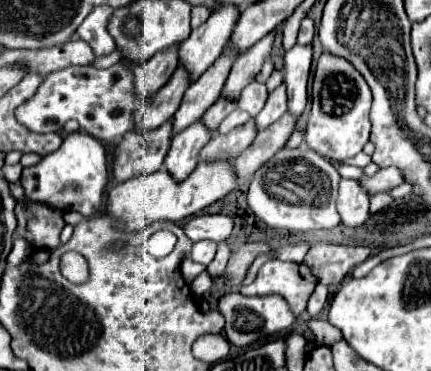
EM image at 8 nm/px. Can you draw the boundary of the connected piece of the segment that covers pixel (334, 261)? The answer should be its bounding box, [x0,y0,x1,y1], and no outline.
[304,243,370,287]

